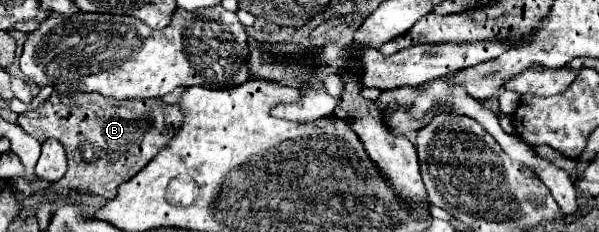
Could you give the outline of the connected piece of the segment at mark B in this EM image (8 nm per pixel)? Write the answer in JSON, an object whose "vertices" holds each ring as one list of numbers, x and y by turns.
{"vertices":[[52,93,36,109,20,113,18,125,30,137,38,139,40,143,54,137,64,145,66,157,68,157,68,171,62,177,62,181,58,183,58,187,52,187,58,195,68,195,68,191,76,189,76,191,90,191,94,195,112,199,112,197,116,197,118,187,124,181,128,181,132,175,136,175,152,157,156,157,160,153,160,149,164,149,164,145,168,145,168,141,180,131,182,119,184,119,184,113,180,111,178,105,170,105,170,103,164,103,162,99,154,99,154,97,144,99,144,101,140,101,140,99,118,101,118,99,102,97,98,93,70,93,70,95]]}

